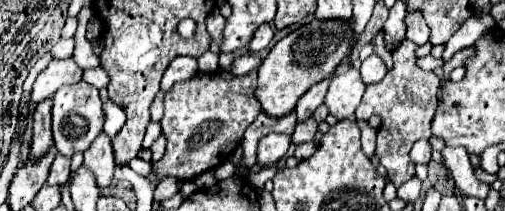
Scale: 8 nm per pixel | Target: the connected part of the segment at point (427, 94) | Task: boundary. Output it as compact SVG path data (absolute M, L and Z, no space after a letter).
M404 39L394 51L392 59L394 65L386 73L386 77L380 83L366 85L366 93L362 97L362 103L356 109L358 119L370 119L372 115L382 117L382 125L378 129L378 145L376 145L376 155L380 159L380 165L386 169L390 181L394 187L400 187L408 179L414 177L414 163L410 161L408 153L412 145L418 139L430 139L430 121L436 111L438 103L438 87L440 79L436 77L434 71L422 71L416 63L416 47L410 39Z

